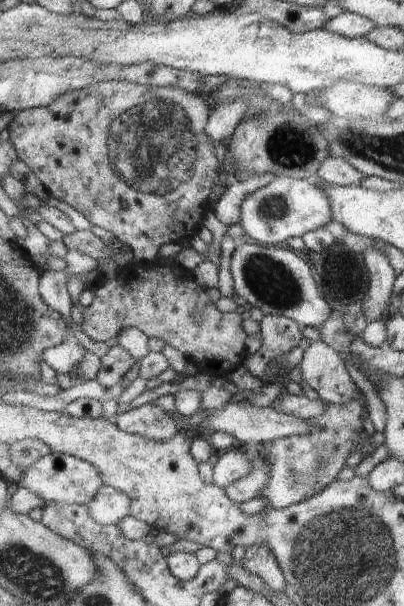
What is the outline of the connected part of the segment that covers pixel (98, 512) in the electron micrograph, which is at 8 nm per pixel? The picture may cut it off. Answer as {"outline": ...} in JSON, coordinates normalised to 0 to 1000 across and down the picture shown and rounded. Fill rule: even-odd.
{"outline":[[[260,800],[243,820],[215,835],[243,863],[290,866],[324,850],[329,823],[312,812]]]}

